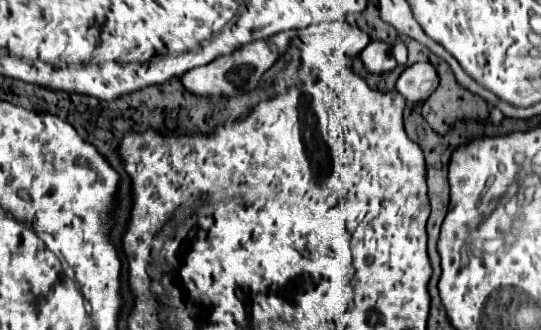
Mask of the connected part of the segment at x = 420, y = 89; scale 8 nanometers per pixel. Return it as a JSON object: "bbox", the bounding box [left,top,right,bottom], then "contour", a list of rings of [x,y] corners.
{"bbox":[396,62,438,102],"contour":[[[416,62],[408,66],[396,82],[396,90],[410,102],[428,100],[428,96],[438,88],[436,68],[430,62]]]}

